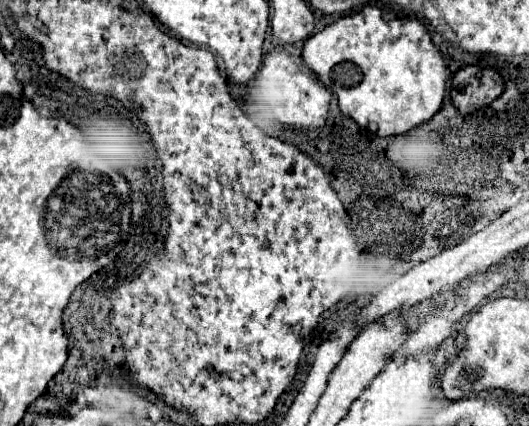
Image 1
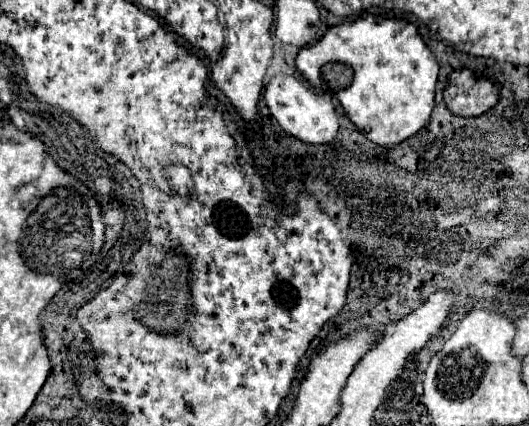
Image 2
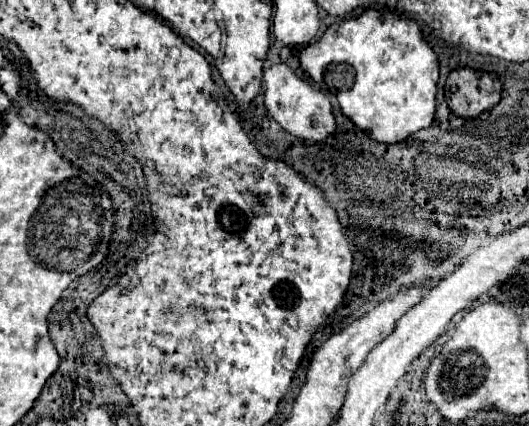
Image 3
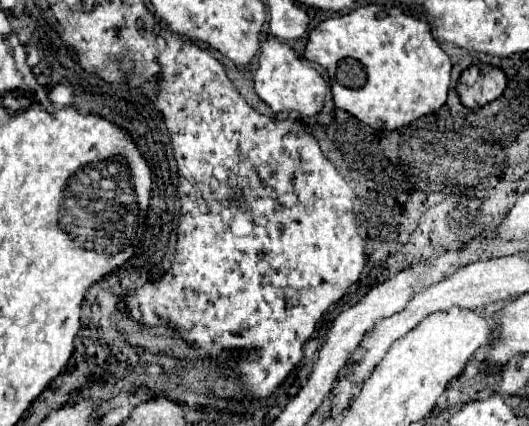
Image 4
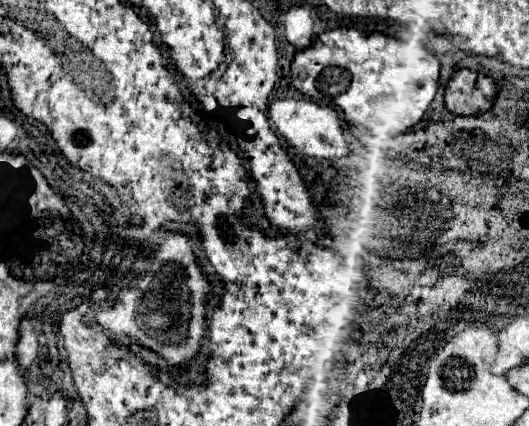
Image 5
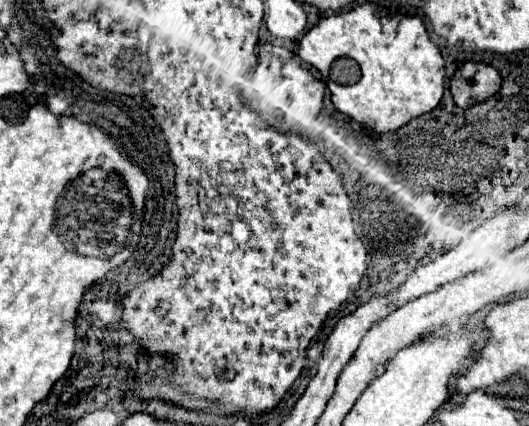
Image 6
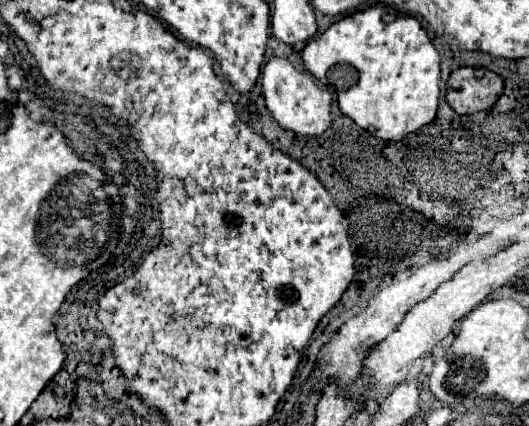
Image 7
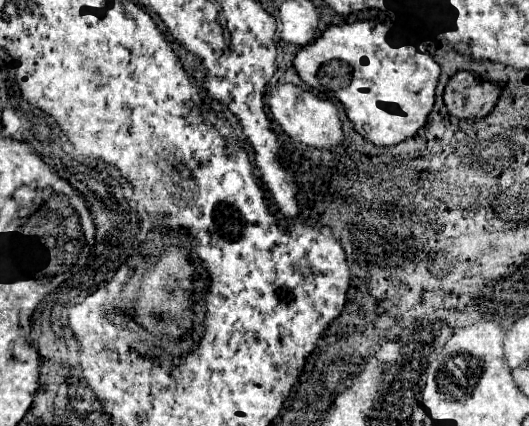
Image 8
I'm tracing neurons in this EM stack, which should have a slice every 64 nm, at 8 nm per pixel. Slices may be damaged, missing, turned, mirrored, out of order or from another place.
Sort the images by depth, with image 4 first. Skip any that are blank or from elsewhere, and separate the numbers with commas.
4, 6, 1, 7, 3, 2, 8, 5

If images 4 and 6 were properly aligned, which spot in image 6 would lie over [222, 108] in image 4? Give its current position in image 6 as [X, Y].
[226, 110]

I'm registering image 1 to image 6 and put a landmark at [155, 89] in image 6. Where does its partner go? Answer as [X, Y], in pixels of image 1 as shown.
[151, 86]

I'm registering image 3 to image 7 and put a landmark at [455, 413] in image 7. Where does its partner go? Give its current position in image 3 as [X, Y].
[455, 413]

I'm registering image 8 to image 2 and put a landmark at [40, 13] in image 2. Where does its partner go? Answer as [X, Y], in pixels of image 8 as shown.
[40, 13]

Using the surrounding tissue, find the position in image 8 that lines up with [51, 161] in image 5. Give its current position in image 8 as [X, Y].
[52, 155]

